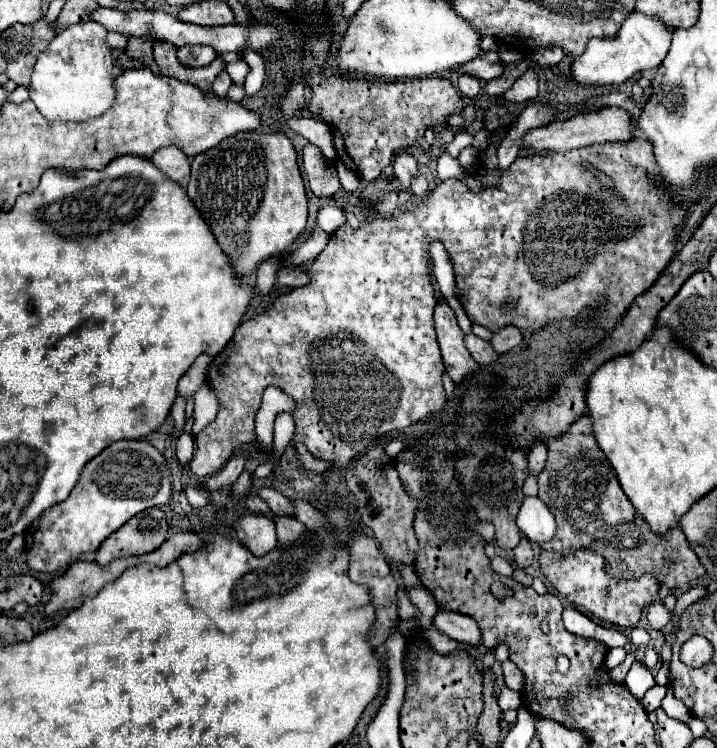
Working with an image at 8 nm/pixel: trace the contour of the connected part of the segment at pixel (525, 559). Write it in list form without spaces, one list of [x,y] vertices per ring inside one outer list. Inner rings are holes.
[[[525,536],[521,538],[519,546],[517,546],[513,552],[515,552],[515,564],[517,564],[519,568],[531,566],[531,562],[533,562],[533,548],[531,548],[531,542],[529,542]]]

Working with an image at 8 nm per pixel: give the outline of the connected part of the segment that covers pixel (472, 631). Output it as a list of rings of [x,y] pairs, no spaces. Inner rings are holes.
[[[439,610],[437,616],[433,618],[433,626],[451,636],[457,642],[471,644],[471,646],[481,646],[481,632],[477,622],[471,616]]]

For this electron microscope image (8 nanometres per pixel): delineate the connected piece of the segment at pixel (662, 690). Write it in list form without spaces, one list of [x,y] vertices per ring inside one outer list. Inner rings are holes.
[[[655,685],[649,689],[642,699],[642,705],[650,713],[660,707],[661,701],[666,695],[667,687]]]

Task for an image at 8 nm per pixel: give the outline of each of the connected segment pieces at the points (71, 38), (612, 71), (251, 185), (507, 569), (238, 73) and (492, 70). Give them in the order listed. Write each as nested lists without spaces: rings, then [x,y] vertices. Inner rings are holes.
[[[89,20],[69,26],[59,32],[37,58],[31,76],[31,100],[47,120],[83,122],[101,116],[115,102],[115,74],[117,60],[107,44],[107,30]]]
[[[631,12],[613,38],[589,40],[585,52],[573,60],[569,80],[573,80],[575,86],[611,86],[623,84],[643,70],[659,68],[669,50],[671,34],[671,28],[667,28],[659,20],[651,16],[641,16],[639,12]]]
[[[241,132],[195,156],[187,194],[231,258],[239,278],[249,278],[261,262],[287,254],[307,224],[303,178],[295,148],[285,134]]]
[[[493,558],[491,560],[491,568],[499,574],[499,576],[513,576],[513,566],[505,560],[505,558]]]
[[[239,58],[237,62],[227,64],[225,68],[227,68],[227,72],[229,72],[229,76],[231,76],[231,80],[233,80],[235,84],[243,84],[243,82],[245,82],[245,76],[247,76],[247,72],[249,72],[249,66],[247,66],[247,62],[245,62],[243,58]]]
[[[475,58],[469,64],[463,64],[461,72],[471,74],[479,80],[493,80],[495,76],[503,74],[503,68],[505,68],[505,64],[501,60],[499,62],[489,62],[489,60],[483,60],[483,58]]]

